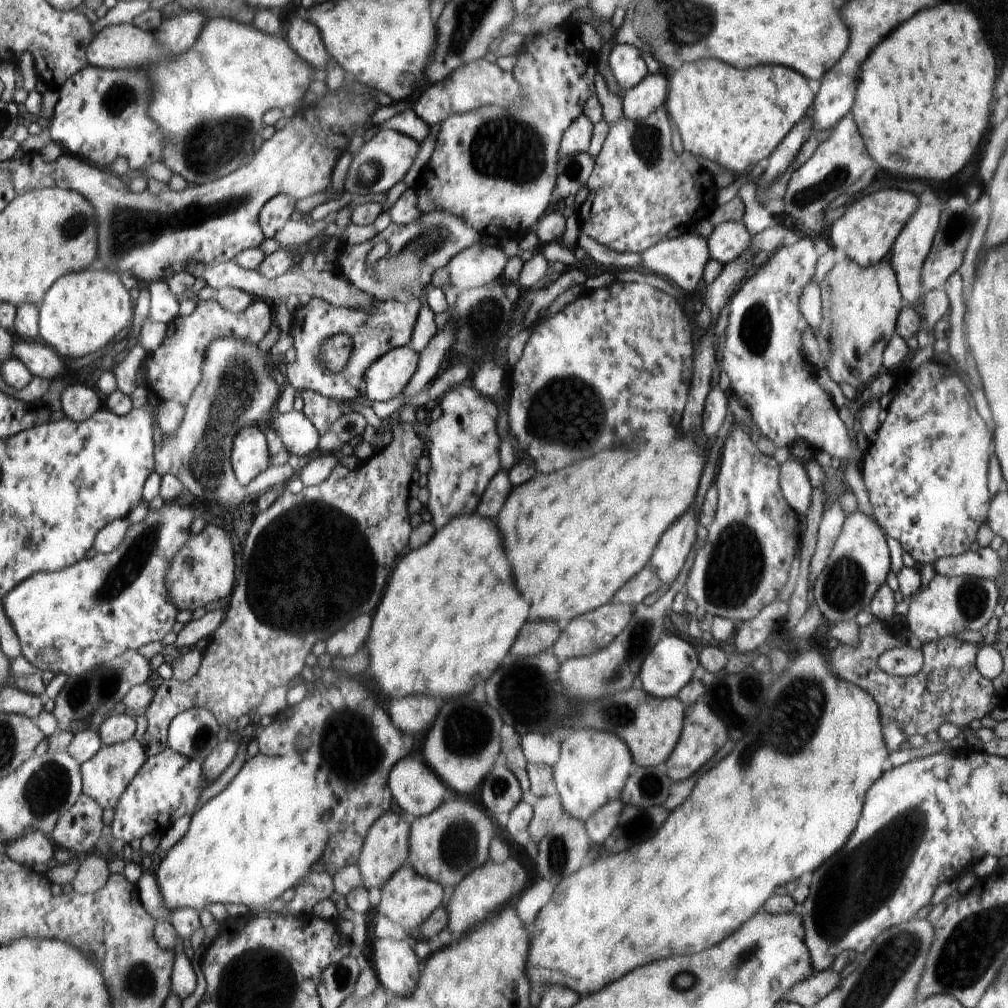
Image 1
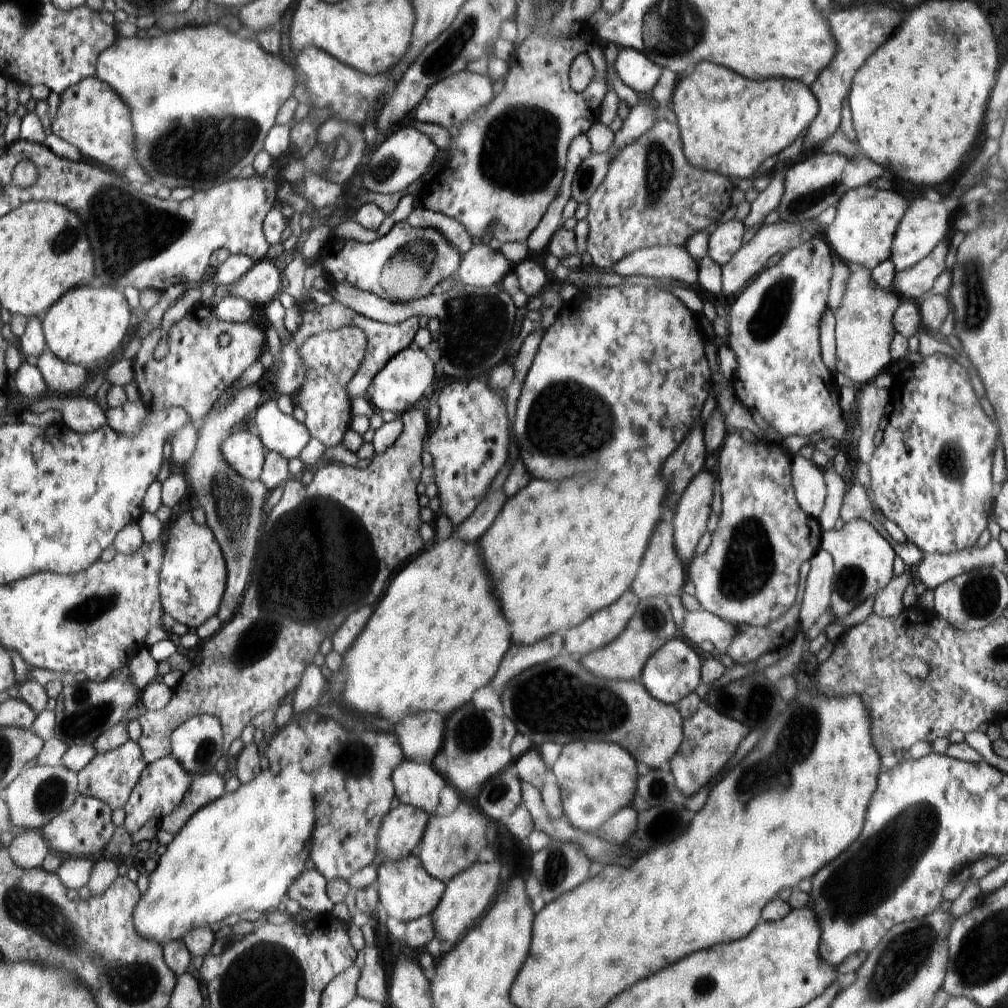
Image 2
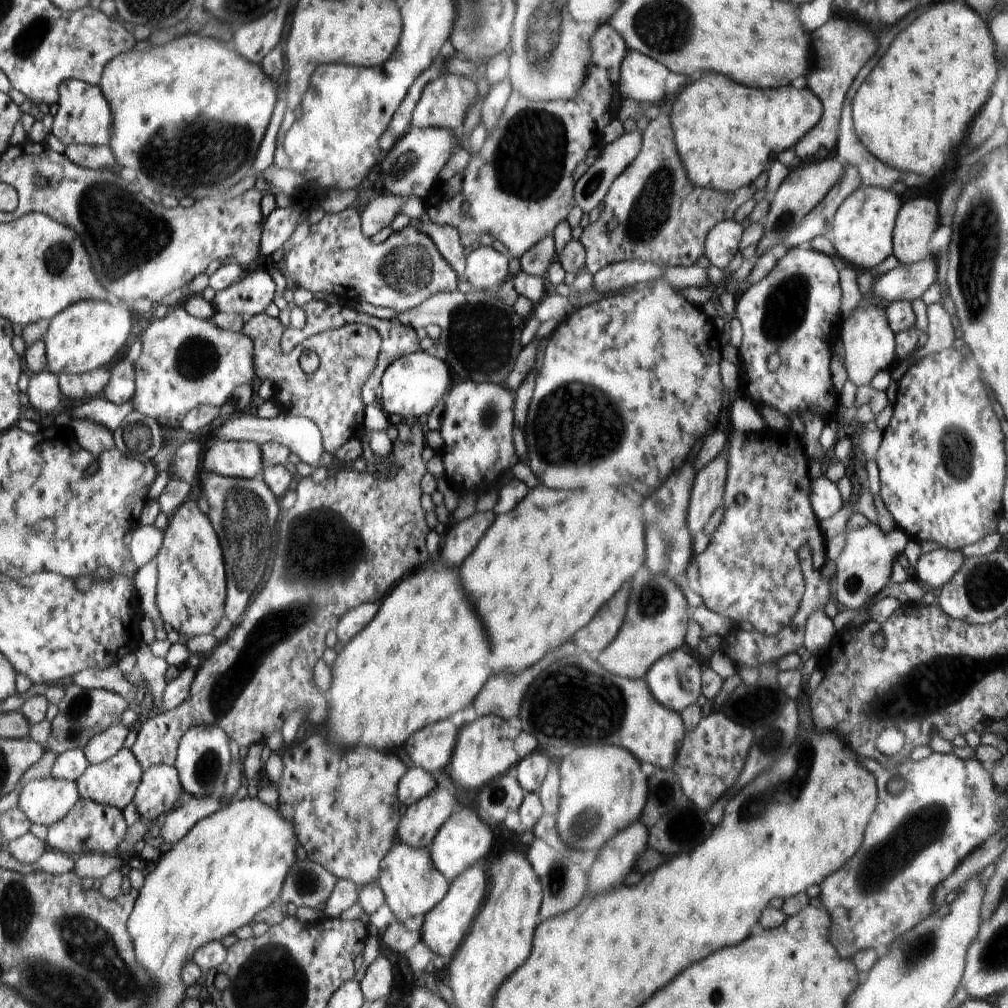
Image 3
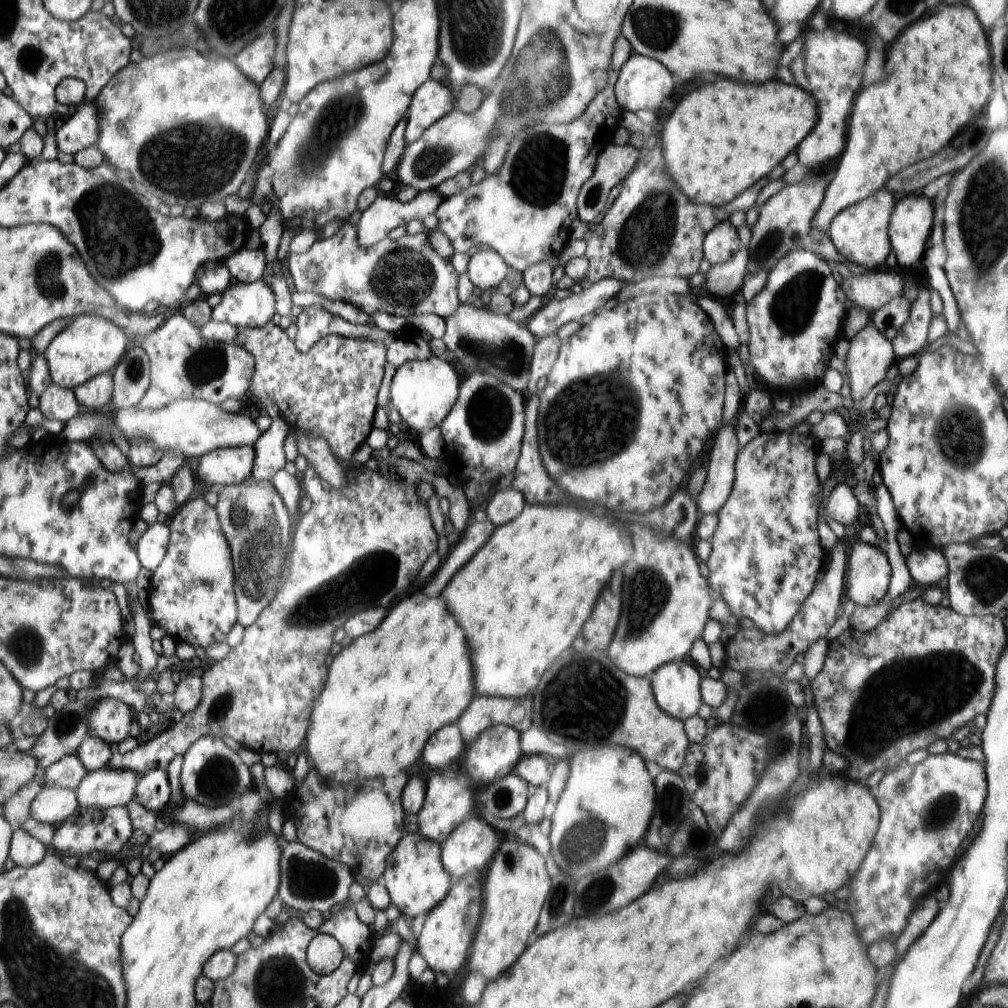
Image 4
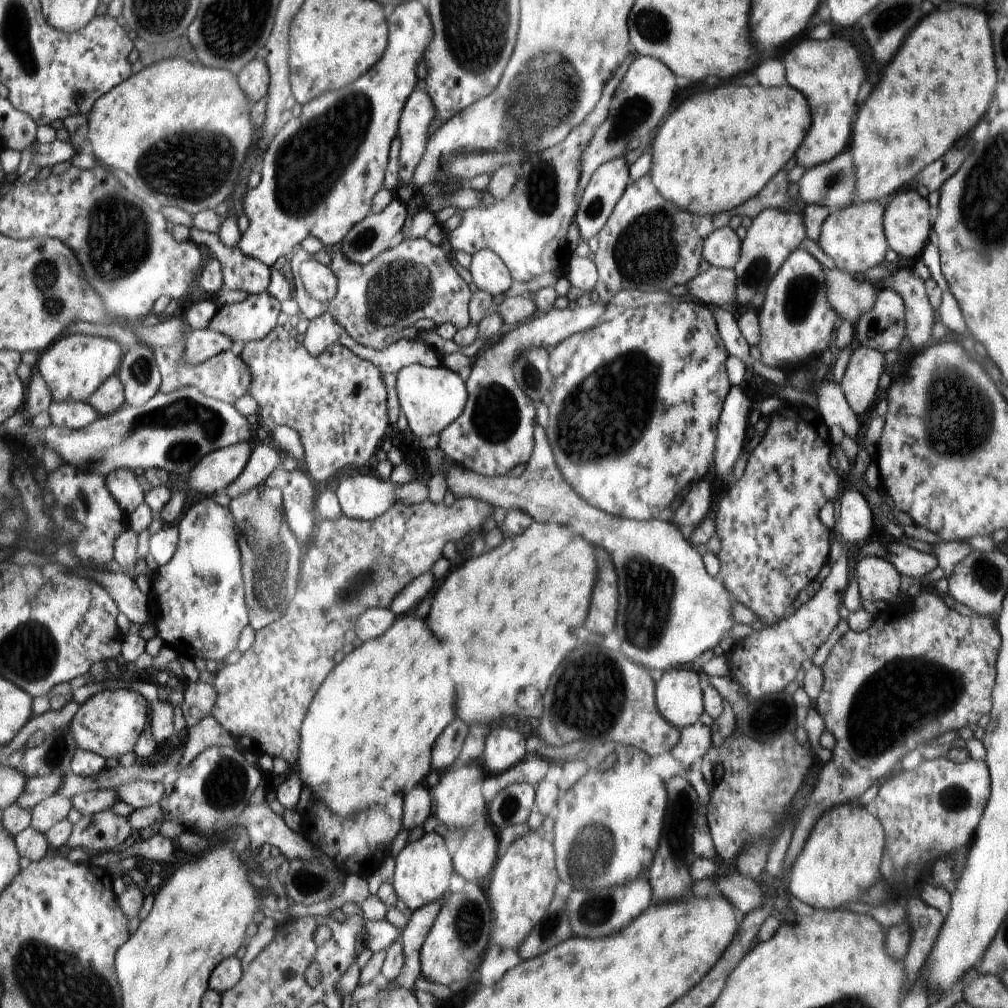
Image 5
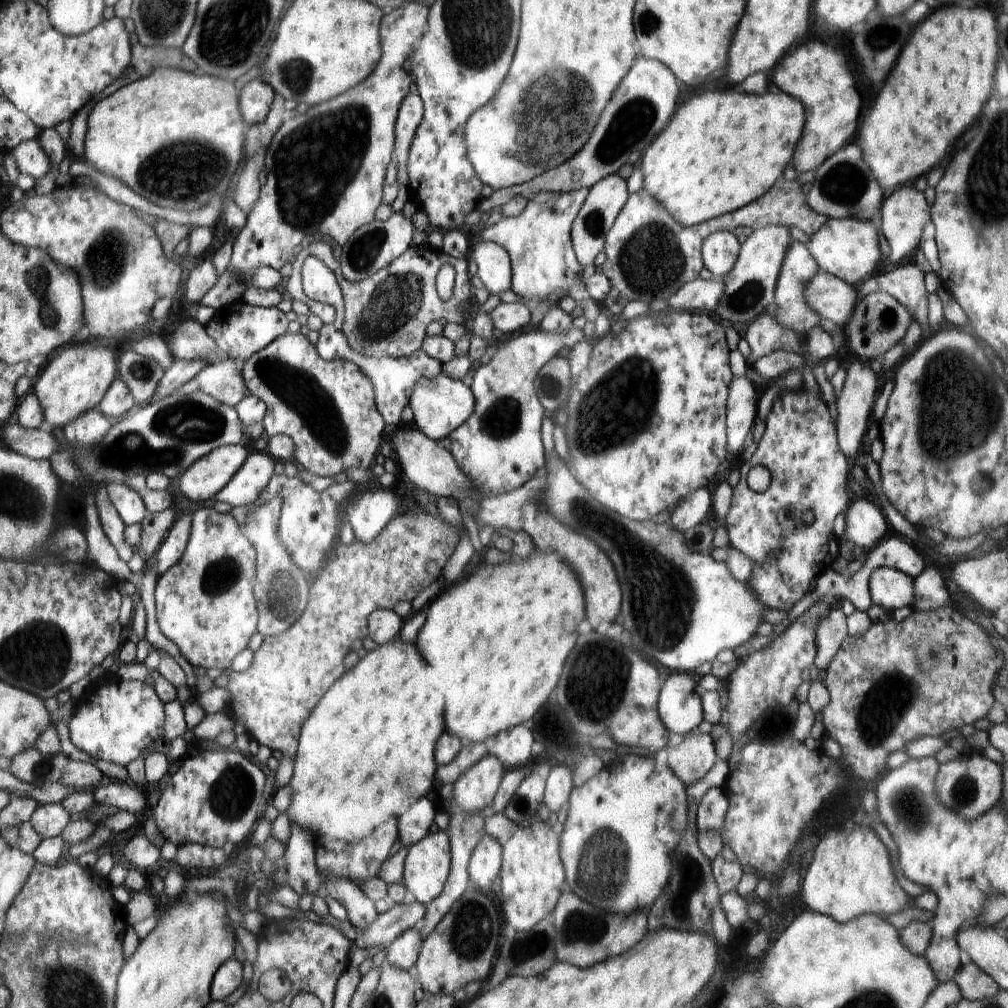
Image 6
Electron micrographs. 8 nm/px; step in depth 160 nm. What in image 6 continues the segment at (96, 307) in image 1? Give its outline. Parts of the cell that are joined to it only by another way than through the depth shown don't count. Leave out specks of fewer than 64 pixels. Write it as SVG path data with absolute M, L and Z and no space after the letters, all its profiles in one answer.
M69 344L41 361L40 373L34 379L32 392L37 396L44 426L61 431L86 411L96 409L116 378L116 360L108 348L88 344Z

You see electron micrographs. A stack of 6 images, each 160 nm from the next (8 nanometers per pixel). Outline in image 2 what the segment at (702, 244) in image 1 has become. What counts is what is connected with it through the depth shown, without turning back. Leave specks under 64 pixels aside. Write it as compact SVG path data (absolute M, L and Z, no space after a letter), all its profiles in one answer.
M674 245L655 246L638 249L636 252L625 256L617 262L613 272L623 277L644 275L655 279L670 279L681 286L690 286L697 281L698 263L691 259L684 247Z

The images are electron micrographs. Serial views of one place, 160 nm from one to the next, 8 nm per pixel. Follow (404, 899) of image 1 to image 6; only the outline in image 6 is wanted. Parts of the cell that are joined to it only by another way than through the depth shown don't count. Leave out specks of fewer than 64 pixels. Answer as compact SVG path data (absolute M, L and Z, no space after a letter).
M433 829L420 842L409 846L404 859L404 880L408 891L412 892L415 900L428 905L445 890L445 882L452 869L452 843L448 831Z

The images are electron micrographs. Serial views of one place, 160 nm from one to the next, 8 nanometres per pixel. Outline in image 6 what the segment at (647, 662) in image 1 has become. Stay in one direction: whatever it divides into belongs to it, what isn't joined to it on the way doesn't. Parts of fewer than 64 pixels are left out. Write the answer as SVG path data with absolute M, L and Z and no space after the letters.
M674 672L666 679L658 701L658 714L671 731L684 735L704 720L696 688L696 682L690 680L688 673Z

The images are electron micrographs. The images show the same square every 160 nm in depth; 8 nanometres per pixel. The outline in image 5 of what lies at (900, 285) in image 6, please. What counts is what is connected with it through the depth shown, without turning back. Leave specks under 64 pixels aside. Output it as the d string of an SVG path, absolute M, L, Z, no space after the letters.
M902 268L891 272L885 285L878 282L876 286L886 287L902 297L905 304L905 336L910 340L910 355L914 348L921 350L932 338L934 312L925 291L925 282L914 270Z

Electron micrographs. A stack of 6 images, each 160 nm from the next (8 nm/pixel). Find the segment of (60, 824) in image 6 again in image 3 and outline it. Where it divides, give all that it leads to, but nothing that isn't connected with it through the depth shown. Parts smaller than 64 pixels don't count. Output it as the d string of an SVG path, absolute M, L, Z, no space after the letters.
M50 776L29 782L19 794L17 807L24 811L24 814L32 823L44 824L44 826L49 827L62 820L78 802L79 798L80 790L78 790L77 781L67 781L66 779L57 779Z

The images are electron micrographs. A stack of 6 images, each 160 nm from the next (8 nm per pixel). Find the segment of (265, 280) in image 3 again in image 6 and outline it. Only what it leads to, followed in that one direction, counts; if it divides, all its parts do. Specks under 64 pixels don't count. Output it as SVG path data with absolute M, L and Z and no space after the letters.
M241 298L215 309L212 320L205 326L210 338L213 338L222 354L238 364L243 364L254 353L265 349L272 341L276 341L287 332L288 320L278 307L259 307L244 302Z

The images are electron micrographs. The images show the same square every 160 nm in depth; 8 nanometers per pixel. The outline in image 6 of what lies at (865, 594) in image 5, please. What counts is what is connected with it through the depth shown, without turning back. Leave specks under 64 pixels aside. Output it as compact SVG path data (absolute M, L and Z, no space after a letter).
M880 567L872 571L866 594L872 603L886 608L890 613L904 606L912 608L914 579L898 569Z

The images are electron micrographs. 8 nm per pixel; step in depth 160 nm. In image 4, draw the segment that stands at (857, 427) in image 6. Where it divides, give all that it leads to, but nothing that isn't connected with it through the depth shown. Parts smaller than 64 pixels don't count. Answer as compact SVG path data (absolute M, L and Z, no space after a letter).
M869 322L849 342L845 368L851 396L856 403L878 382L885 379L888 369L897 362L892 343Z

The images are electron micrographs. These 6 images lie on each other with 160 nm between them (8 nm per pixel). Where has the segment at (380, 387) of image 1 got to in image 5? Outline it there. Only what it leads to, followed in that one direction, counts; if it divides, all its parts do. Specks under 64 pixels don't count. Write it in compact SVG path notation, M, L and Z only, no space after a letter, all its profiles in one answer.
M444 364L437 367L406 365L397 374L396 387L401 410L406 415L409 427L422 440L426 440L432 434L439 435L444 432L450 424L461 416L465 410L466 401L469 400L465 380L446 368Z

